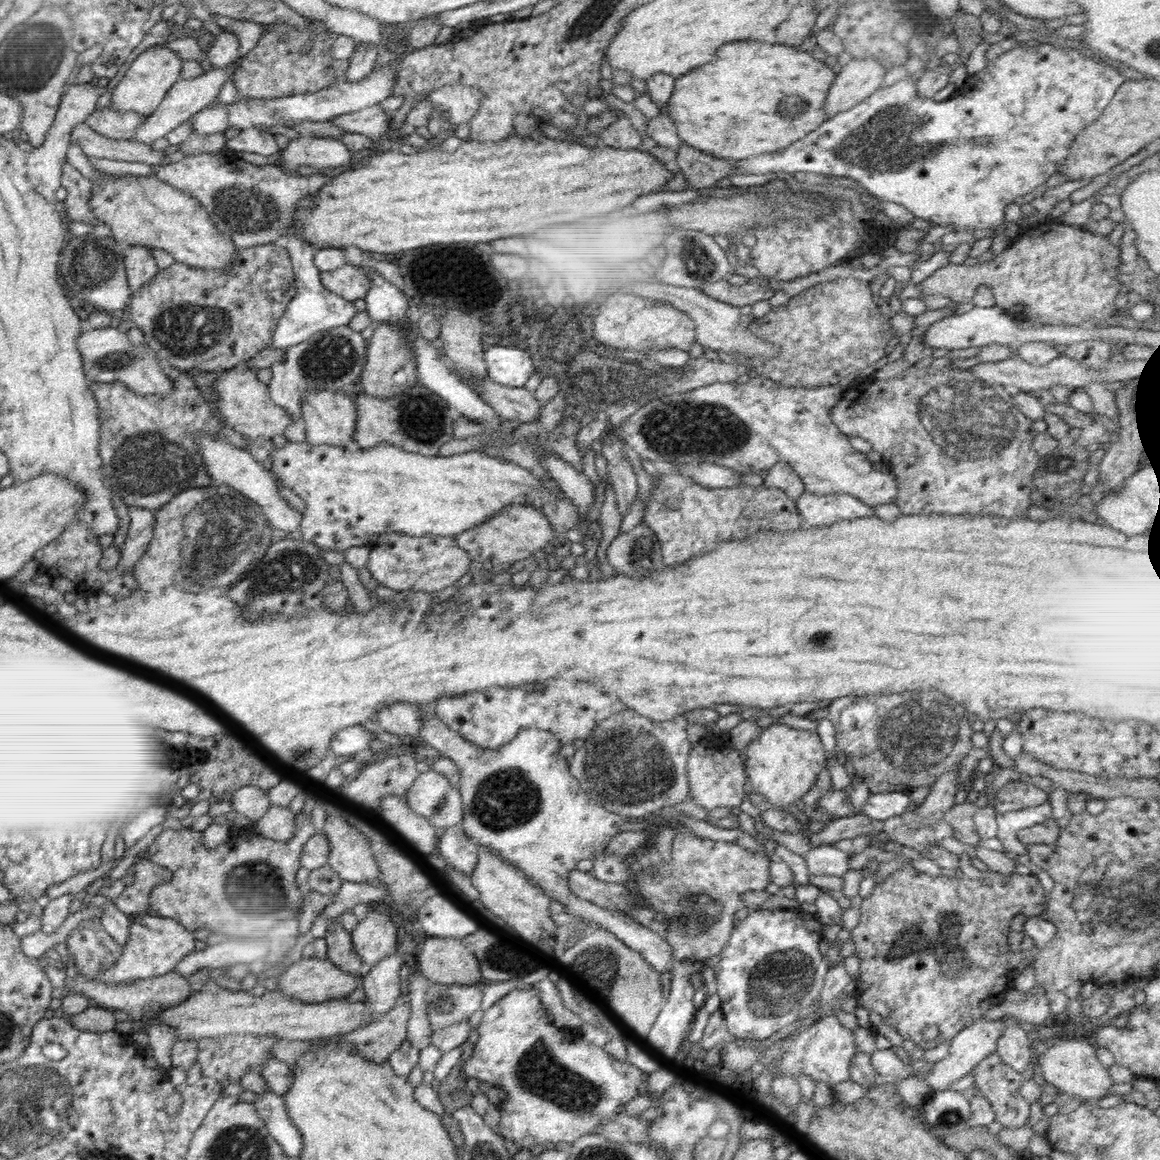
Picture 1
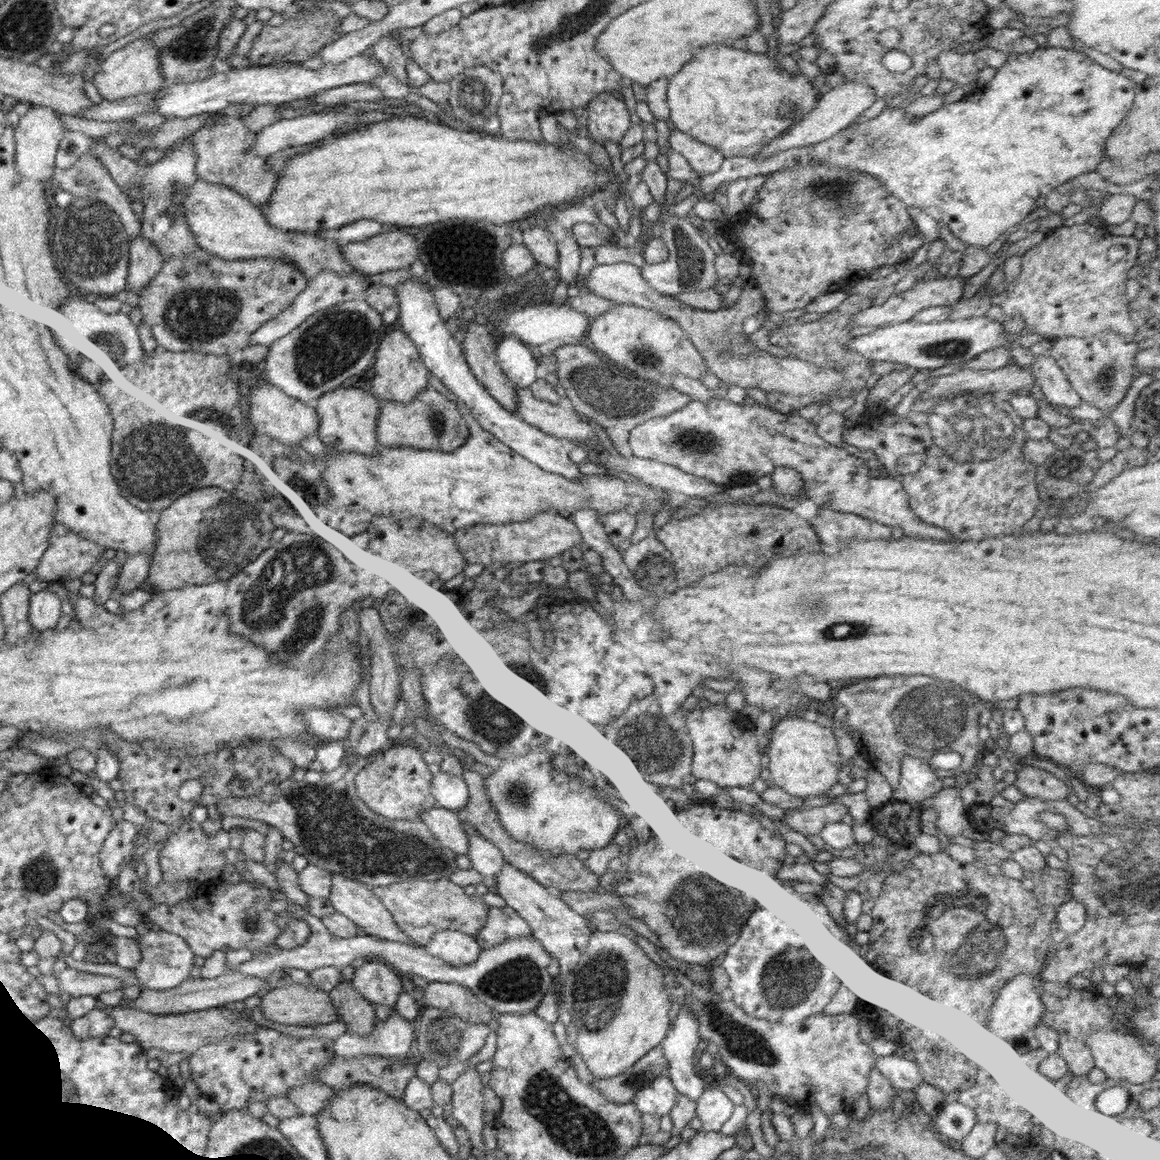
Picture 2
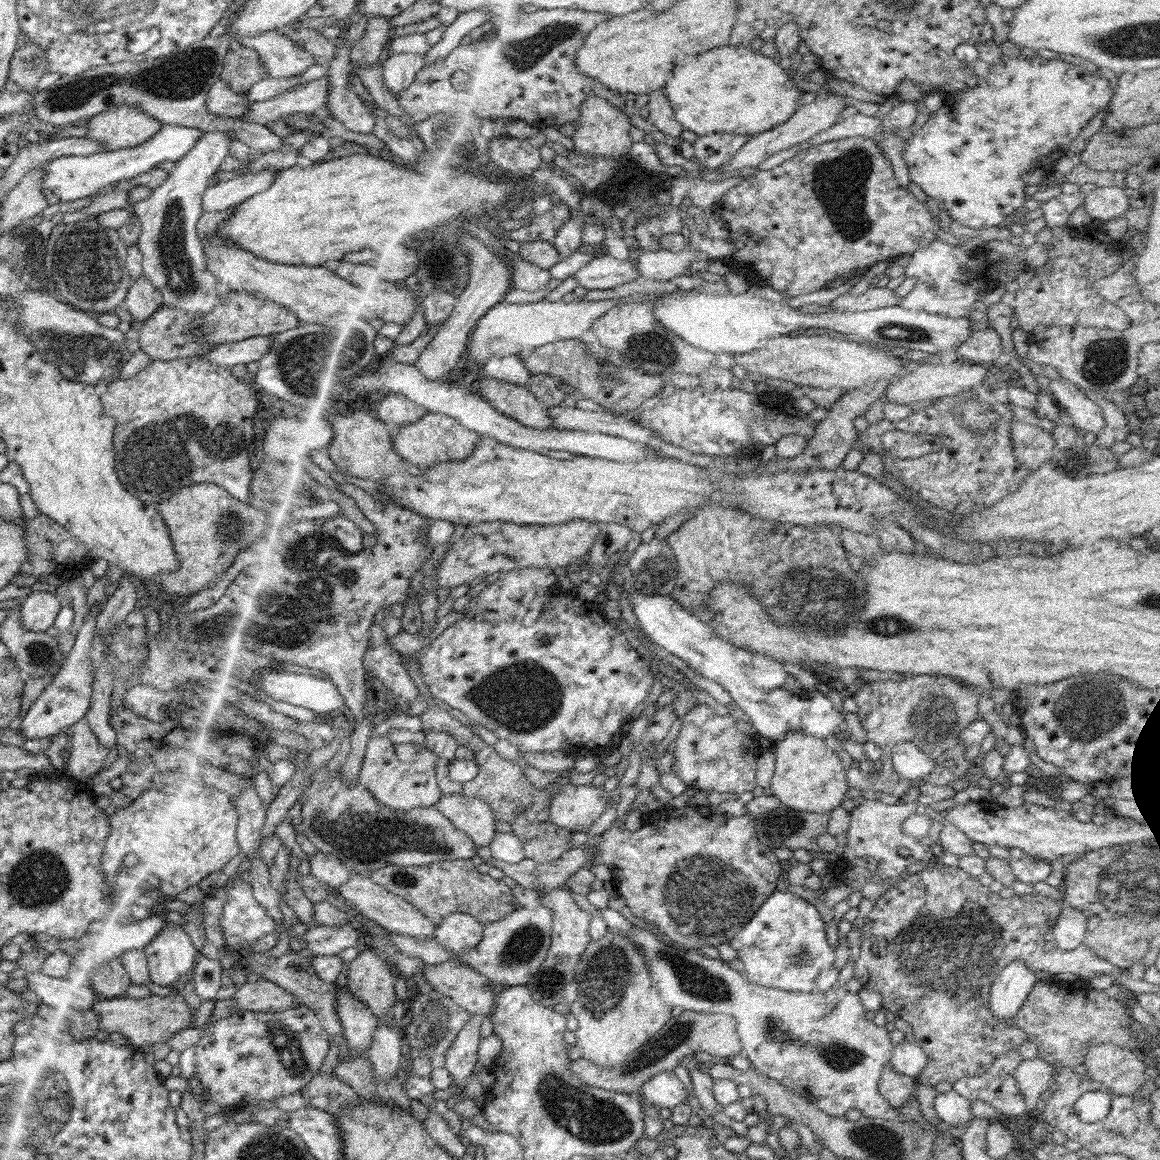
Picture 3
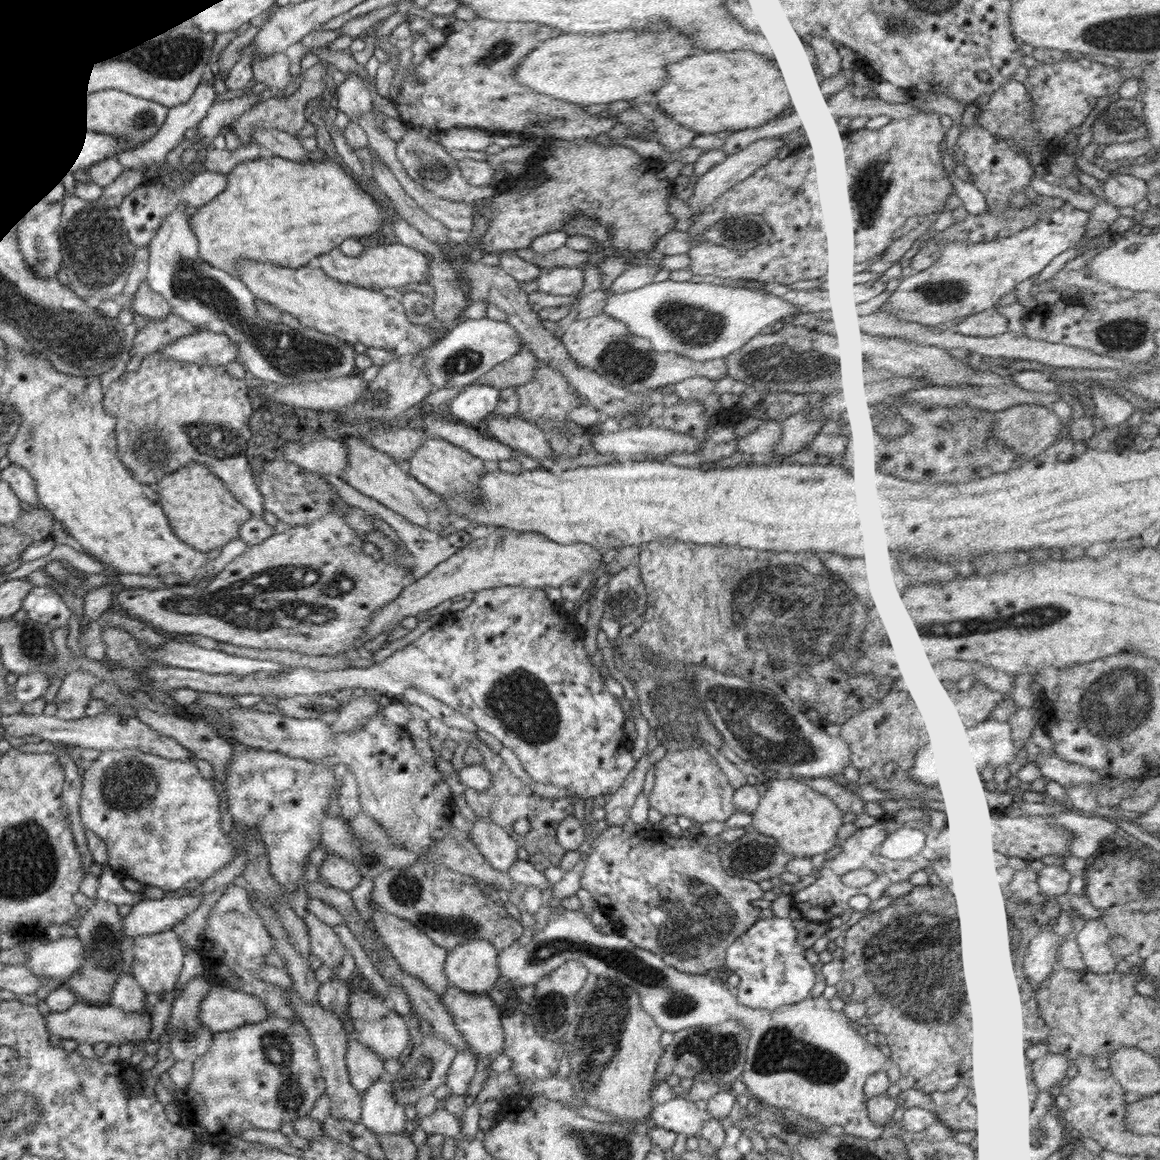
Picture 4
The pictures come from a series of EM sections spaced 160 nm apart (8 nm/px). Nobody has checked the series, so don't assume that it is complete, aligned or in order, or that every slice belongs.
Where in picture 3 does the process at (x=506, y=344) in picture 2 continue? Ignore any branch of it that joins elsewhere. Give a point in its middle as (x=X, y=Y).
(x=511, y=369)

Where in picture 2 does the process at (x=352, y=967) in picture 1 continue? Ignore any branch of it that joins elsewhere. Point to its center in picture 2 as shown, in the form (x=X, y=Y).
(x=359, y=1016)

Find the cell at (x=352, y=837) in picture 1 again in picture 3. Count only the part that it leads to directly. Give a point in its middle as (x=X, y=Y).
(x=393, y=913)

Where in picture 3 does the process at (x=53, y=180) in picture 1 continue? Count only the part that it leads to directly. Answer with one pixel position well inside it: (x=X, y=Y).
(x=26, y=200)

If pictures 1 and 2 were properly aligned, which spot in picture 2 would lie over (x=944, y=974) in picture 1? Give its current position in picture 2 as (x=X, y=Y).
(x=966, y=954)

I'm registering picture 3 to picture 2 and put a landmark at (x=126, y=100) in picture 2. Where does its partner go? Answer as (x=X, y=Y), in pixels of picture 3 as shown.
(x=130, y=133)

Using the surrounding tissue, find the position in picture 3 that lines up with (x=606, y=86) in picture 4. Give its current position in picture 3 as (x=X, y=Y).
(x=620, y=81)

